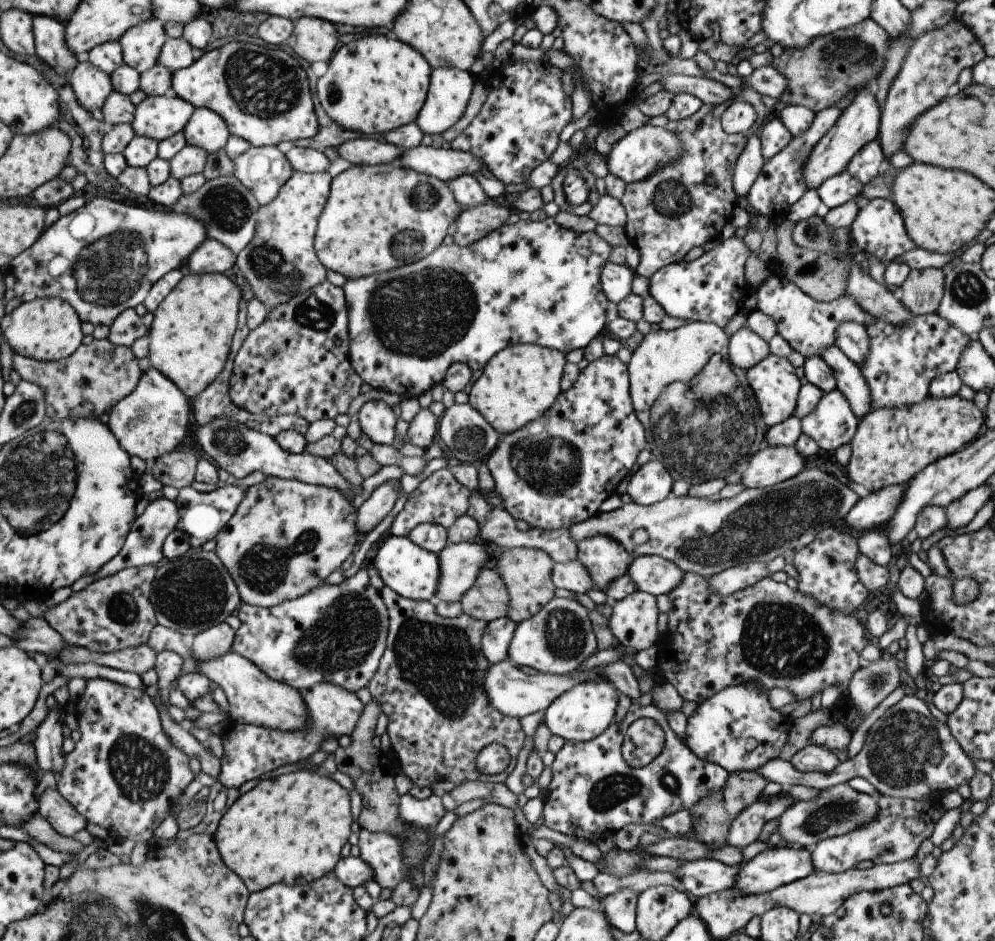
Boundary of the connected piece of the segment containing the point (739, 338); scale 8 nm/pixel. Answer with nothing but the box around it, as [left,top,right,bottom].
[728,326,770,370]

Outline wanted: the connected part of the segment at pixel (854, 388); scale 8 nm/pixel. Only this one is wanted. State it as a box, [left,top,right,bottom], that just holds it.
[820,345,872,420]

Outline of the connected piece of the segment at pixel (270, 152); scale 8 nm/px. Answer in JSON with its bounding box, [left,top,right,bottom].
[232,145,293,205]

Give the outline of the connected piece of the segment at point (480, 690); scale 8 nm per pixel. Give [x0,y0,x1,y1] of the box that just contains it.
[366,585,524,788]

